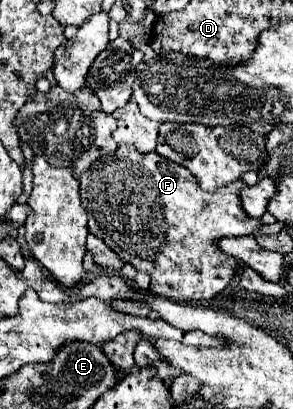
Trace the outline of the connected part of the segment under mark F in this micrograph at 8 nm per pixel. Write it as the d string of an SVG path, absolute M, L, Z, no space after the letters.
M121 144L115 154L99 158L79 178L81 204L89 214L87 230L101 238L115 254L135 266L139 272L151 276L149 290L167 300L211 300L215 298L235 276L237 260L229 258L217 248L217 240L223 236L249 236L261 226L261 220L249 218L239 204L239 190L245 182L237 180L215 192L199 188L193 174L181 164L167 162L157 152L139 152L135 146Z

